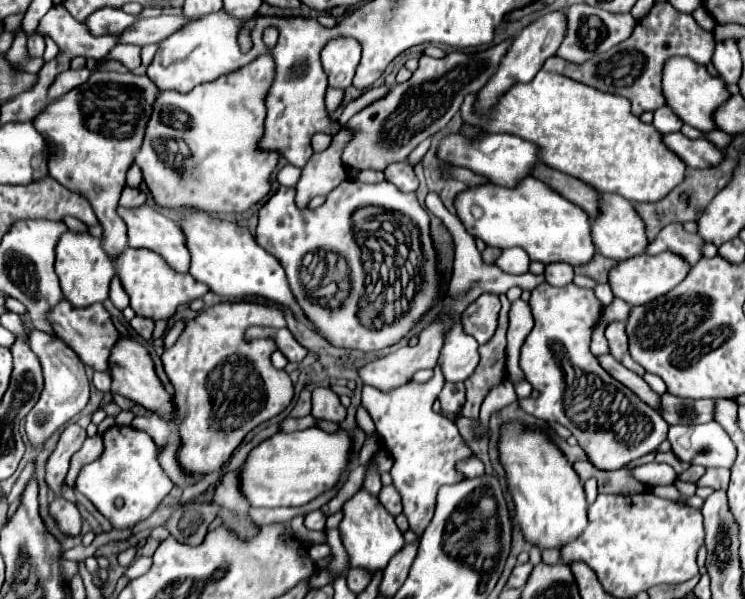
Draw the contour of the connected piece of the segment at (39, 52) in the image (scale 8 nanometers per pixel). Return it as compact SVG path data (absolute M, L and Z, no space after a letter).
M30 35L28 37L28 57L42 57L44 55L44 37Z

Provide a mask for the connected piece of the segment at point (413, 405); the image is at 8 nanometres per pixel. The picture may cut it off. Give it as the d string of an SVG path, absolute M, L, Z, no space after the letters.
M440 365L434 367L434 377L428 383L408 381L388 393L364 385L362 389L362 407L370 413L378 433L382 447L392 455L394 465L390 469L396 491L402 497L404 515L408 517L410 529L416 535L422 535L434 515L436 493L442 485L452 485L456 481L464 481L466 475L456 469L460 461L474 457L472 449L466 445L454 421L432 409L440 389L444 387L444 375Z

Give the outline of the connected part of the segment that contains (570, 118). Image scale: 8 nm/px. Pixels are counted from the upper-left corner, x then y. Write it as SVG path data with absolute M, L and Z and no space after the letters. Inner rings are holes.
M540 71L530 83L516 83L492 109L494 113L482 121L472 113L474 99L476 95L466 95L462 103L464 121L480 123L488 133L510 133L536 143L548 167L588 181L600 193L608 191L632 203L650 203L662 201L684 181L684 161L664 147L664 135L652 123L640 121L630 111L630 101L624 97L600 93L558 73Z

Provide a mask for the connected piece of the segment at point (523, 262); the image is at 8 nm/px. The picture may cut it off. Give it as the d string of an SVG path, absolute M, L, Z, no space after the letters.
M504 249L502 255L498 257L500 261L496 261L496 265L512 275L522 275L528 273L530 267L530 257L524 253L524 249Z

